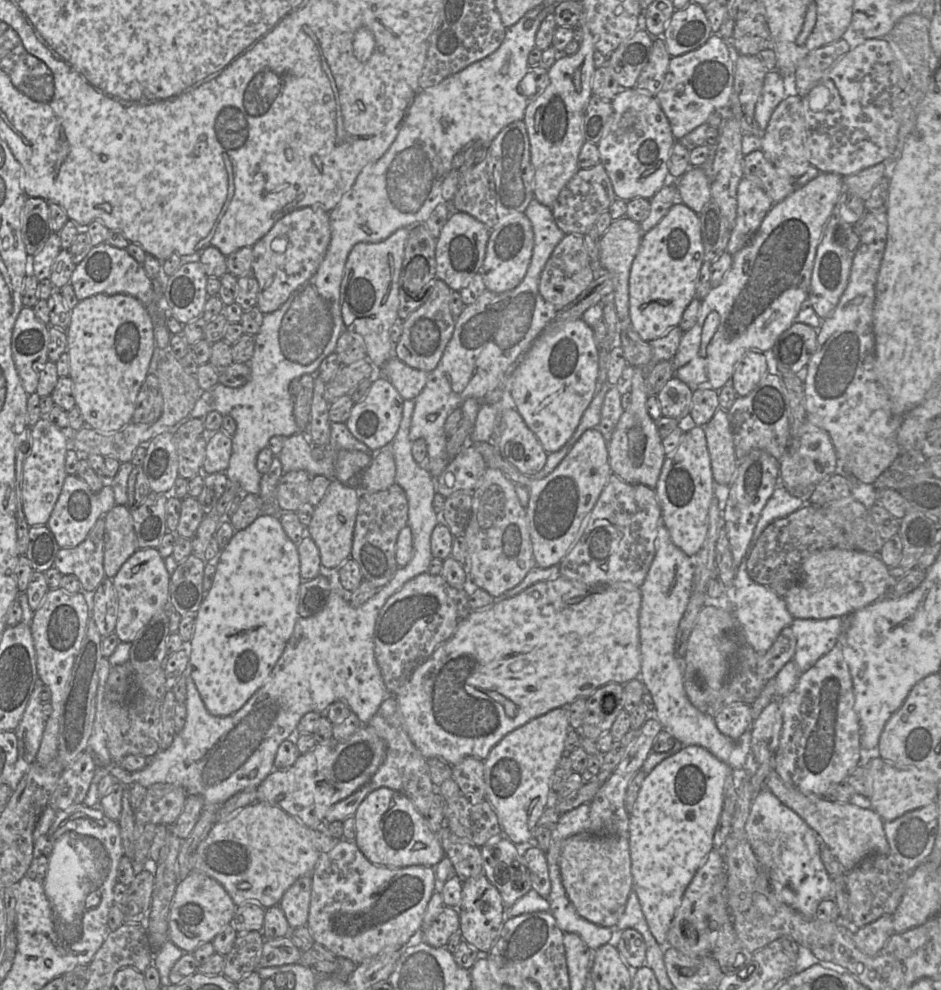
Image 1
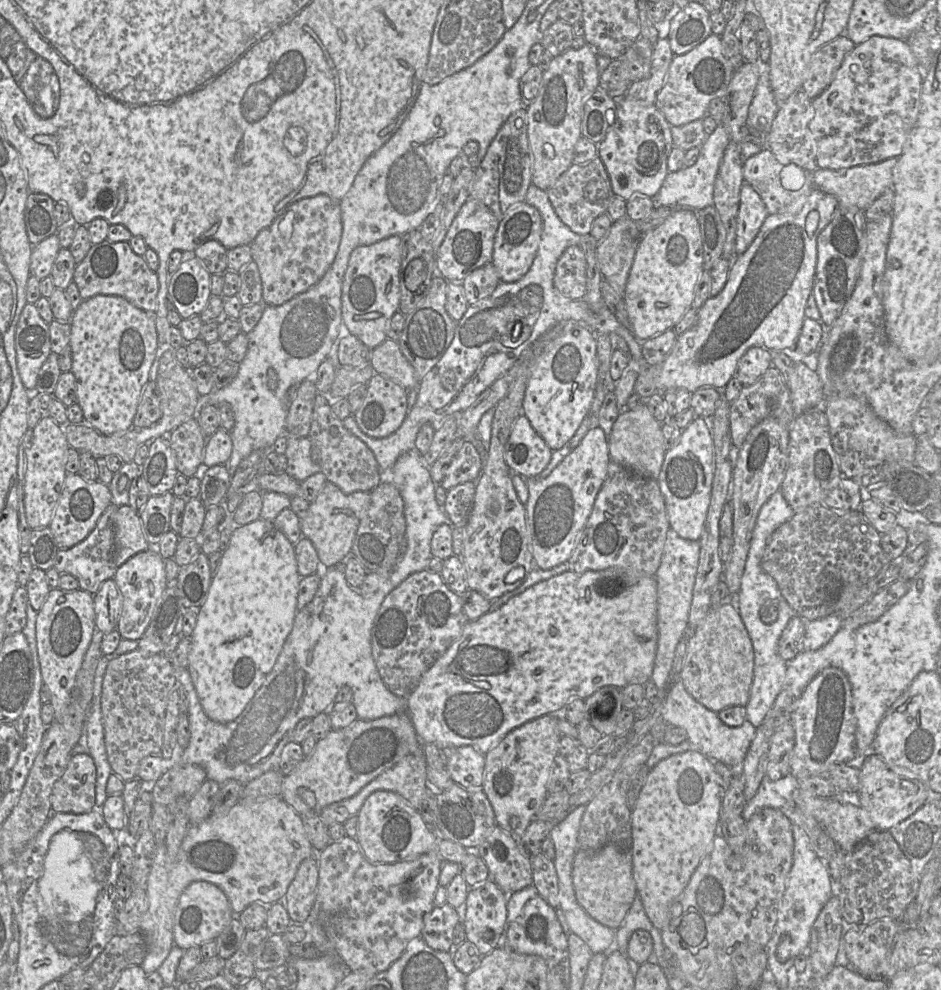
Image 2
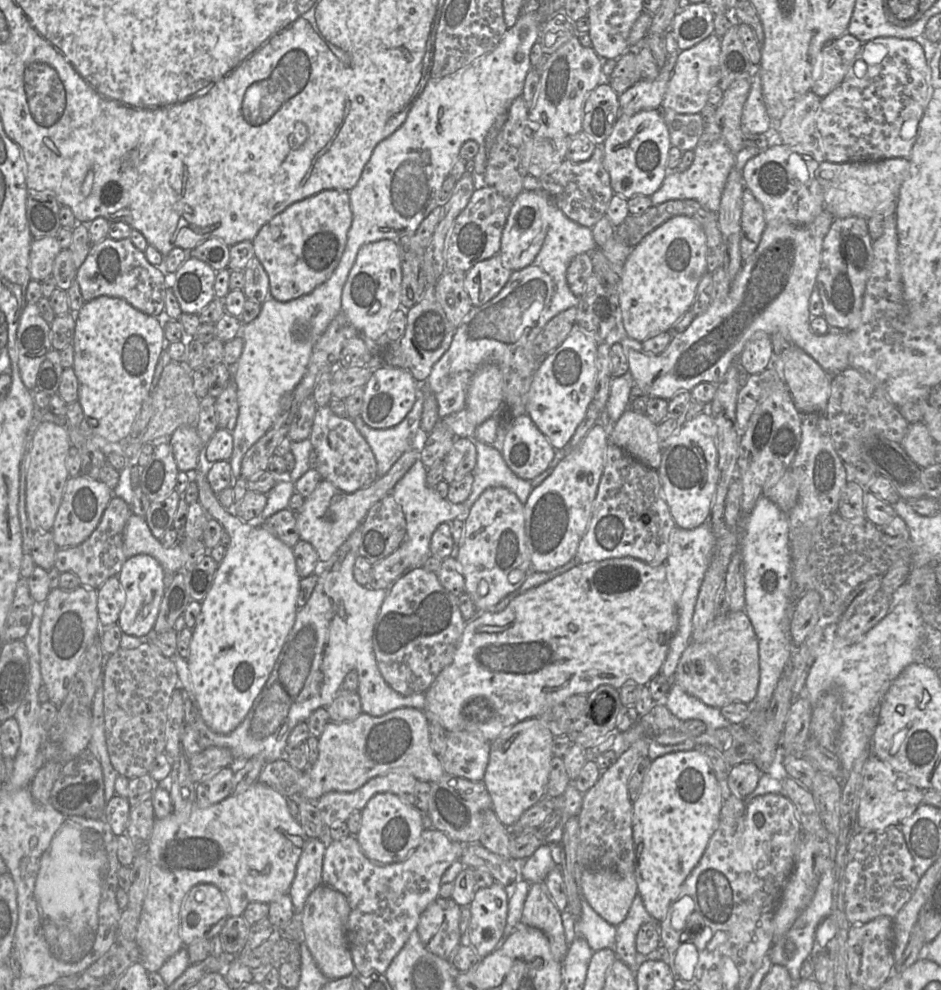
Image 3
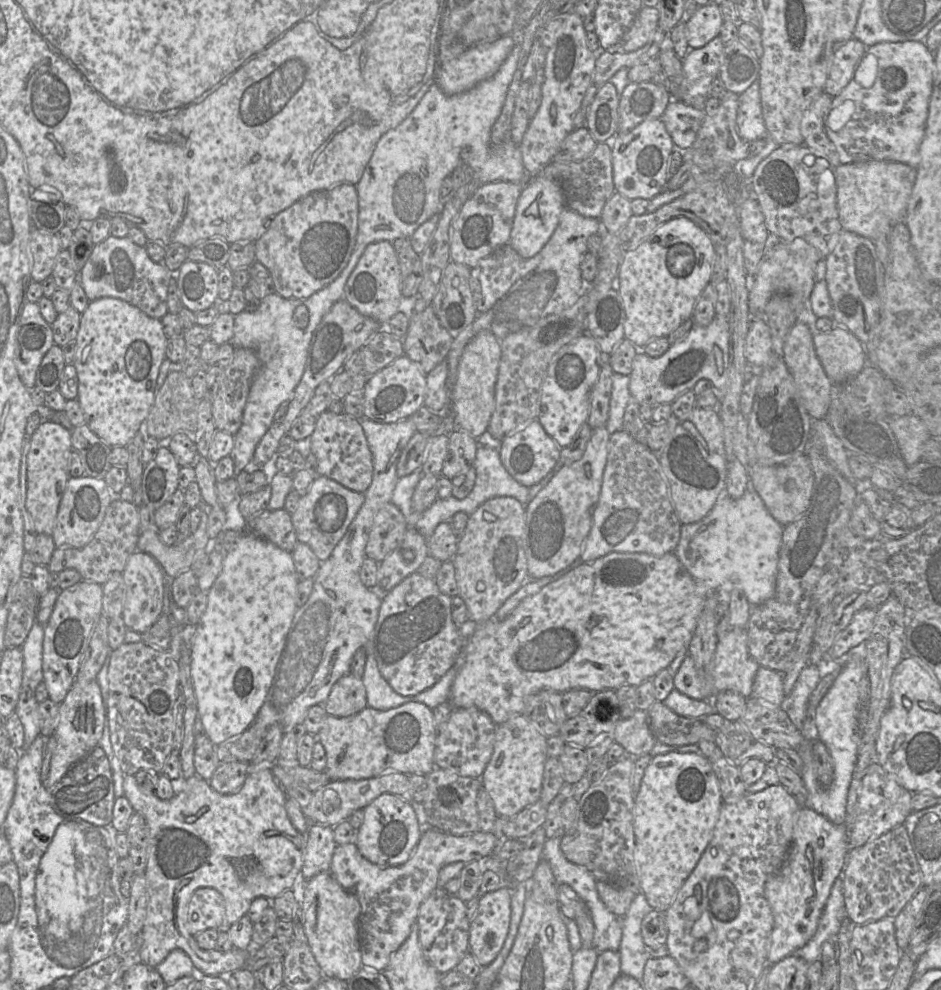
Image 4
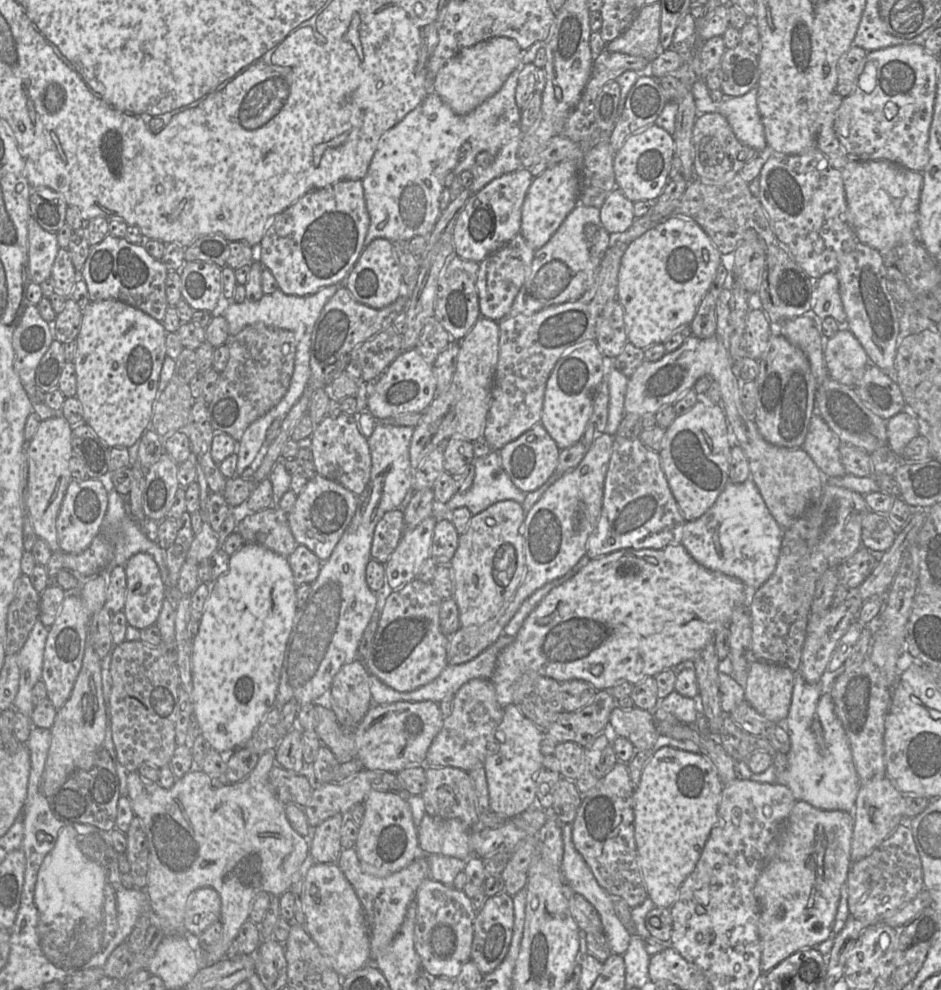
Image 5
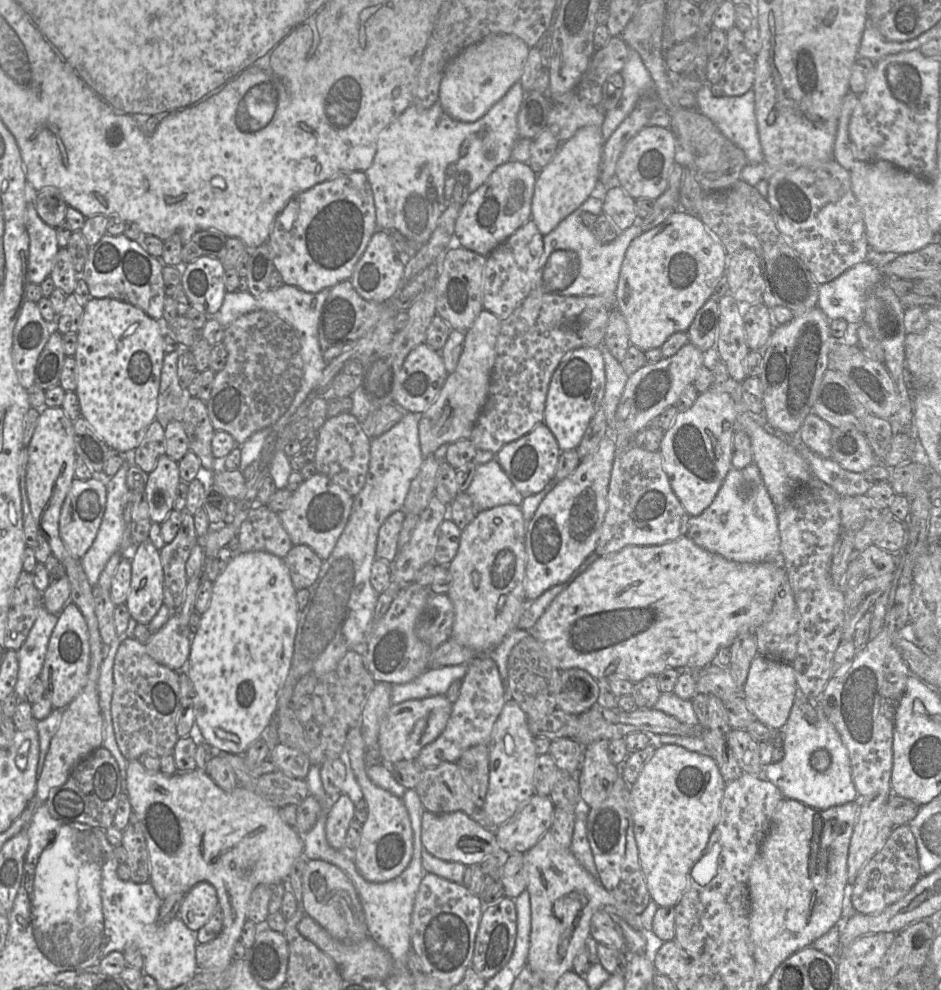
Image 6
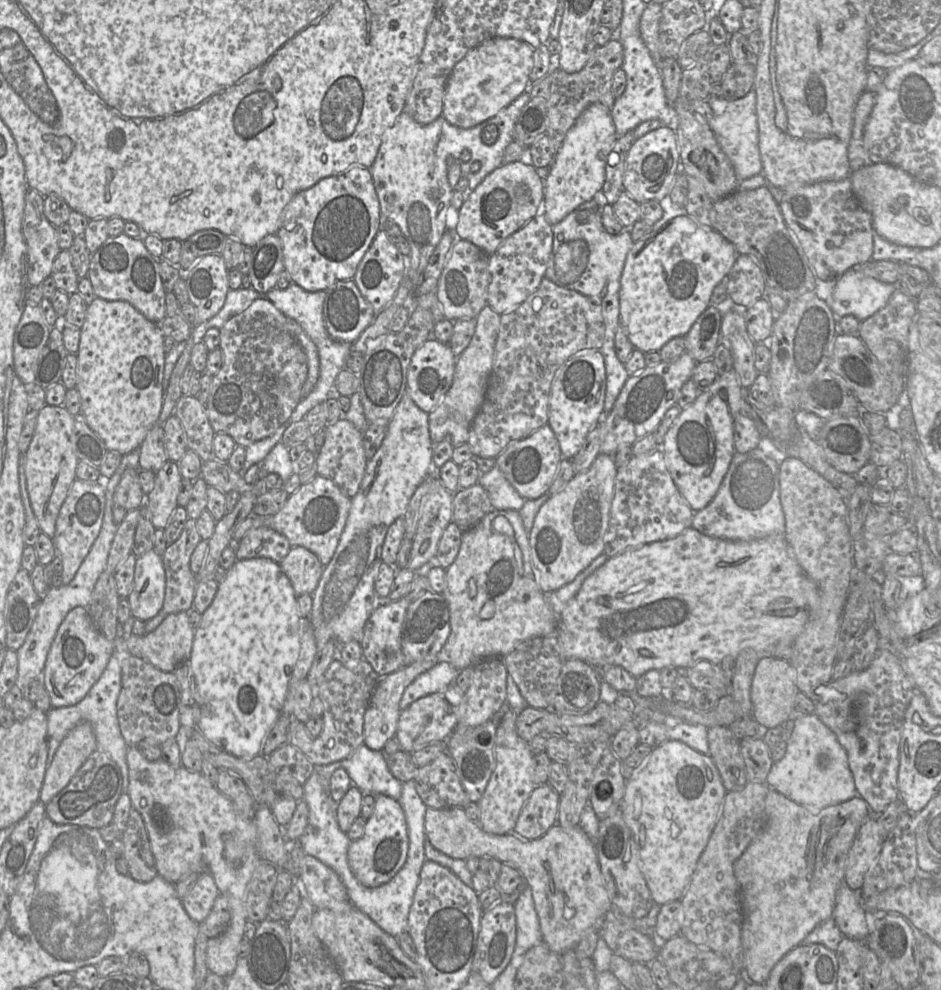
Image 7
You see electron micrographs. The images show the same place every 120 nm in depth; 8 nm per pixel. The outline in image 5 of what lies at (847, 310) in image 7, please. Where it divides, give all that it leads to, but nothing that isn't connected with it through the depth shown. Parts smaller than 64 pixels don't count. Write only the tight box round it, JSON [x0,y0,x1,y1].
[811,272,846,323]

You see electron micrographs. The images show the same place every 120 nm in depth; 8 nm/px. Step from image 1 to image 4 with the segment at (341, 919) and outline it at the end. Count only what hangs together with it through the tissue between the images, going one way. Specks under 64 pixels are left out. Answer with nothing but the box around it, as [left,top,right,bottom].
[329,826,502,972]

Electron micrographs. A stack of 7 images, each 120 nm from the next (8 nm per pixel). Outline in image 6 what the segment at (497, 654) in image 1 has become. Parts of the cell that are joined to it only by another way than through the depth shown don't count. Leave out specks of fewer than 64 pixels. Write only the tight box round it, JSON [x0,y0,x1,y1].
[528,535,788,684]

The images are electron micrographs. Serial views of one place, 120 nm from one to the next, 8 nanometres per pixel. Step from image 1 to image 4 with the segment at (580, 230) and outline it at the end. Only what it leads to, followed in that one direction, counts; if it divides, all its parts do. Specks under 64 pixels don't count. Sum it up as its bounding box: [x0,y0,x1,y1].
[529,136,615,219]

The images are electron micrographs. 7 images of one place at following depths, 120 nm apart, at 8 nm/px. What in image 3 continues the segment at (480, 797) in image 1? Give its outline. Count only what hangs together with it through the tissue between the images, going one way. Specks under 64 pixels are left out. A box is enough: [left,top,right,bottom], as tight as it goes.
[440,731,491,781]

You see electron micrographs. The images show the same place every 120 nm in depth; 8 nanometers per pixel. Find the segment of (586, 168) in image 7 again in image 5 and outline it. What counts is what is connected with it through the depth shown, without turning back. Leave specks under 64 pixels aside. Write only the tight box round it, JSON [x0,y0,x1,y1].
[520,160,580,250]

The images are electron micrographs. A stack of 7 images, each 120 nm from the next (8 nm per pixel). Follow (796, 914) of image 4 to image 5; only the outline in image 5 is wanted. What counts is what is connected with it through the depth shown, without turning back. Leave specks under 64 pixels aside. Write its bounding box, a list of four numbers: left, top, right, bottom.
[754,801,854,974]

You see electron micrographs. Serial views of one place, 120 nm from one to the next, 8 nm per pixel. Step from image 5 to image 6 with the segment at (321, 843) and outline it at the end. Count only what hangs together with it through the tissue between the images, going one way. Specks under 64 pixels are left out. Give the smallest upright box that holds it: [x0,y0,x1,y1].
[325,794,355,850]

